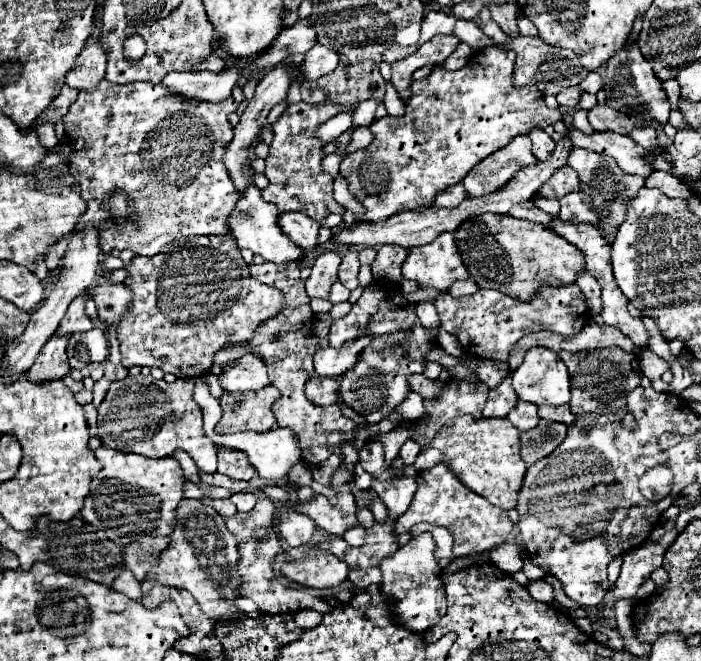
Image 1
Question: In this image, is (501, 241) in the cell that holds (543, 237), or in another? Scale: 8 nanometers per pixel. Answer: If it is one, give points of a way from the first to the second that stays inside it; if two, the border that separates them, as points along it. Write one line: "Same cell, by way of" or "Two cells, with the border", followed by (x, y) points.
Same cell, by way of (522, 241)

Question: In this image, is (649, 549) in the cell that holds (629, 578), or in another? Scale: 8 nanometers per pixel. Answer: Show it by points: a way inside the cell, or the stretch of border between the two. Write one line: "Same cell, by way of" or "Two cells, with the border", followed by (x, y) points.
Same cell, by way of (641, 568)

